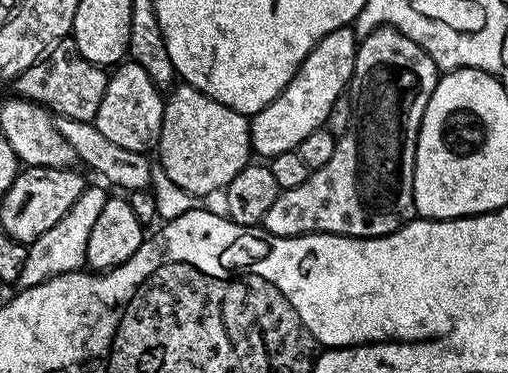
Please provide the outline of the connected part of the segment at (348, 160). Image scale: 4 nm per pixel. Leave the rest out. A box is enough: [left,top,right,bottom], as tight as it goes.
[260,25,440,237]

